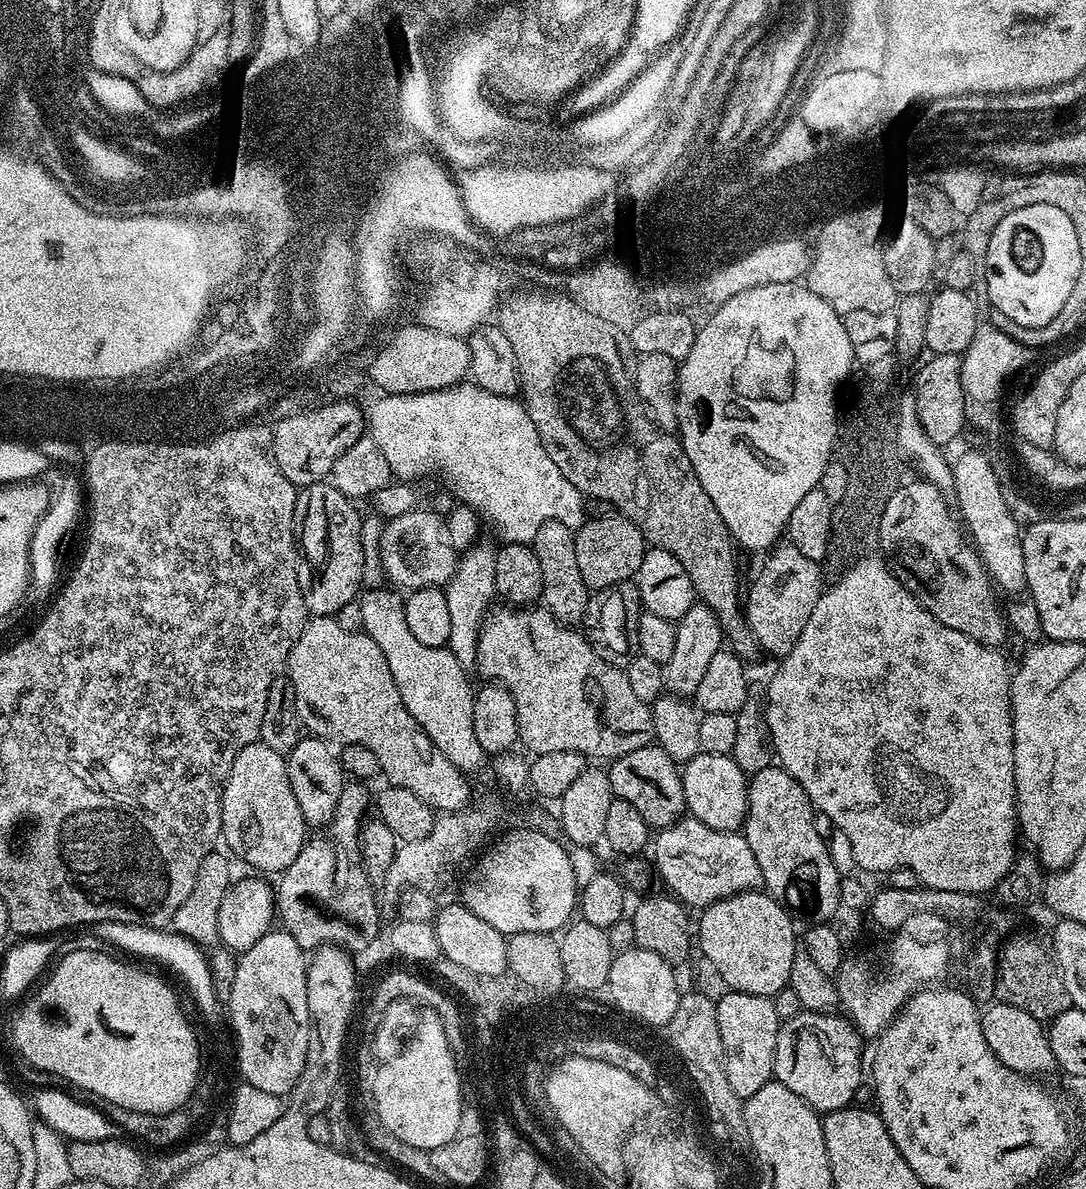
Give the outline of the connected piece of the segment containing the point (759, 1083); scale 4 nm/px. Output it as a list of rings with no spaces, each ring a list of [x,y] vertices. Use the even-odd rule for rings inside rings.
[[[731,990],[725,993],[724,997],[716,1000],[716,1017],[726,1058],[726,1078],[730,1081],[734,1094],[746,1101],[773,1079],[774,1050],[778,1046],[778,1030],[782,1021],[769,997]]]

